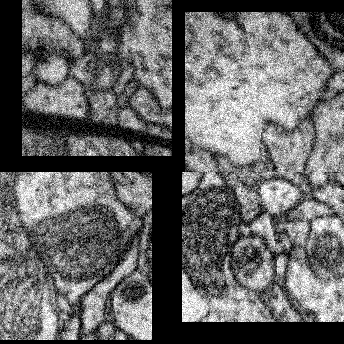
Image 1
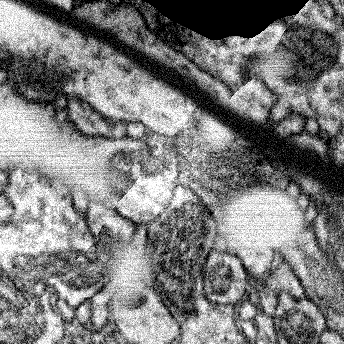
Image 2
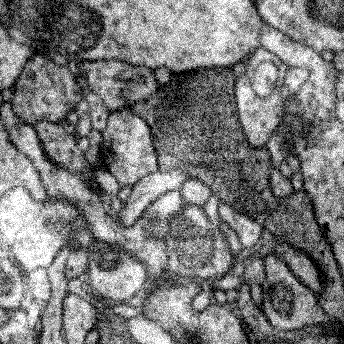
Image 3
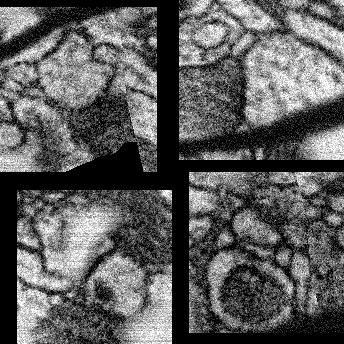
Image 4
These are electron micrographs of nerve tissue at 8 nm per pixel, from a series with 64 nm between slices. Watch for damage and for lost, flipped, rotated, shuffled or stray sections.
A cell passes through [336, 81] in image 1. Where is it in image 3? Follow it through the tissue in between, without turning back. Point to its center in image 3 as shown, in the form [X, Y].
[297, 78]

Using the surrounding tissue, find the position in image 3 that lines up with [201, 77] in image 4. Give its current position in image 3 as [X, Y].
[223, 99]

